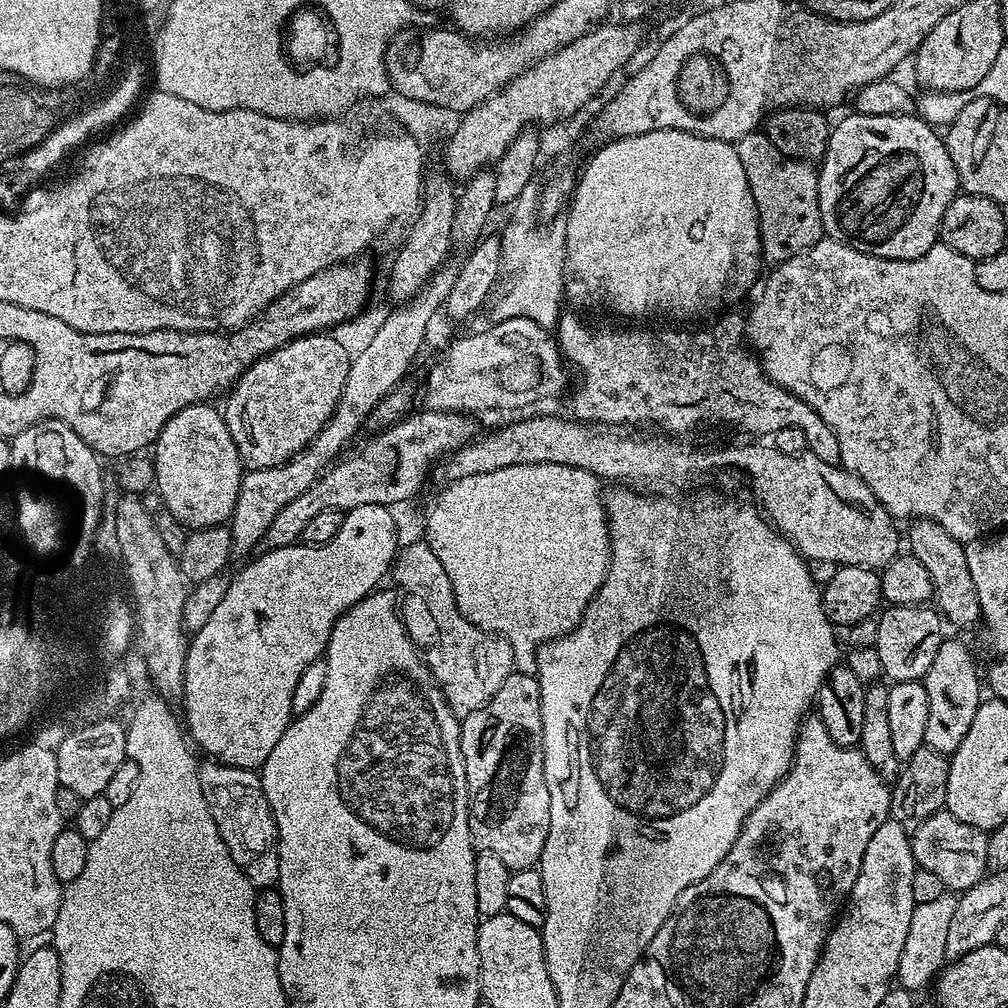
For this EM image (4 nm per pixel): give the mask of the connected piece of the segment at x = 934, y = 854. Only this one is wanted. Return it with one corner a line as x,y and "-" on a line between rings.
947,810
934,813
910,832
916,867
930,870
952,894
973,888
979,880
984,879
990,868
988,837
989,833
985,829
966,826
966,822
958,822
958,818
954,818
954,814

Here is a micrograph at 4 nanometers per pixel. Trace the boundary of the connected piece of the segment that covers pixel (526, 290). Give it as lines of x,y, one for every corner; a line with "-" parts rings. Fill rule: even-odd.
535,183
528,184
515,204
511,205
512,217
504,232
499,233
502,246
501,269
505,284
504,289
503,284
499,289
500,297
498,292
491,301
491,319
530,318
530,322
538,322
538,326
552,330
562,315
560,300
562,304
565,299
564,220
556,218
551,222
541,222
538,219
539,203
540,188

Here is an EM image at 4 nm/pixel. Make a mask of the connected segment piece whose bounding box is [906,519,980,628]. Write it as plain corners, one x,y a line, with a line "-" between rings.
915,519
906,532
906,542
910,544
909,553
918,558
918,562
929,571
931,578
933,599
940,614
949,625
962,628
980,620
980,603
974,580
970,575
969,563
966,562
966,554
963,541
946,534
942,526
930,519

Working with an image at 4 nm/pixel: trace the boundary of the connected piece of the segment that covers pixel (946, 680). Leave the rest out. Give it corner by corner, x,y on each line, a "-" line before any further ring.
944,639
922,682
926,686
926,698
930,698
924,743
943,756
951,757
958,746
962,746
962,738
966,738
966,730
970,730
970,722
974,722
974,714
978,714
978,706
982,702
982,680
976,677
976,662
971,650
960,640

